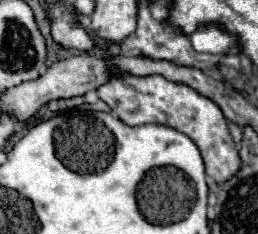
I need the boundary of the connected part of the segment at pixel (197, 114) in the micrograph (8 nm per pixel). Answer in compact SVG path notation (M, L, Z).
M117 74L111 76L109 82L97 88L97 96L109 104L111 112L119 120L123 120L129 126L141 126L141 124L163 124L169 128L175 128L183 134L187 134L199 148L205 172L211 176L217 184L225 184L225 180L233 178L241 168L239 150L229 134L227 120L213 104L213 100L201 96L189 86L179 86L175 82L165 80L163 76L133 76L133 74Z

